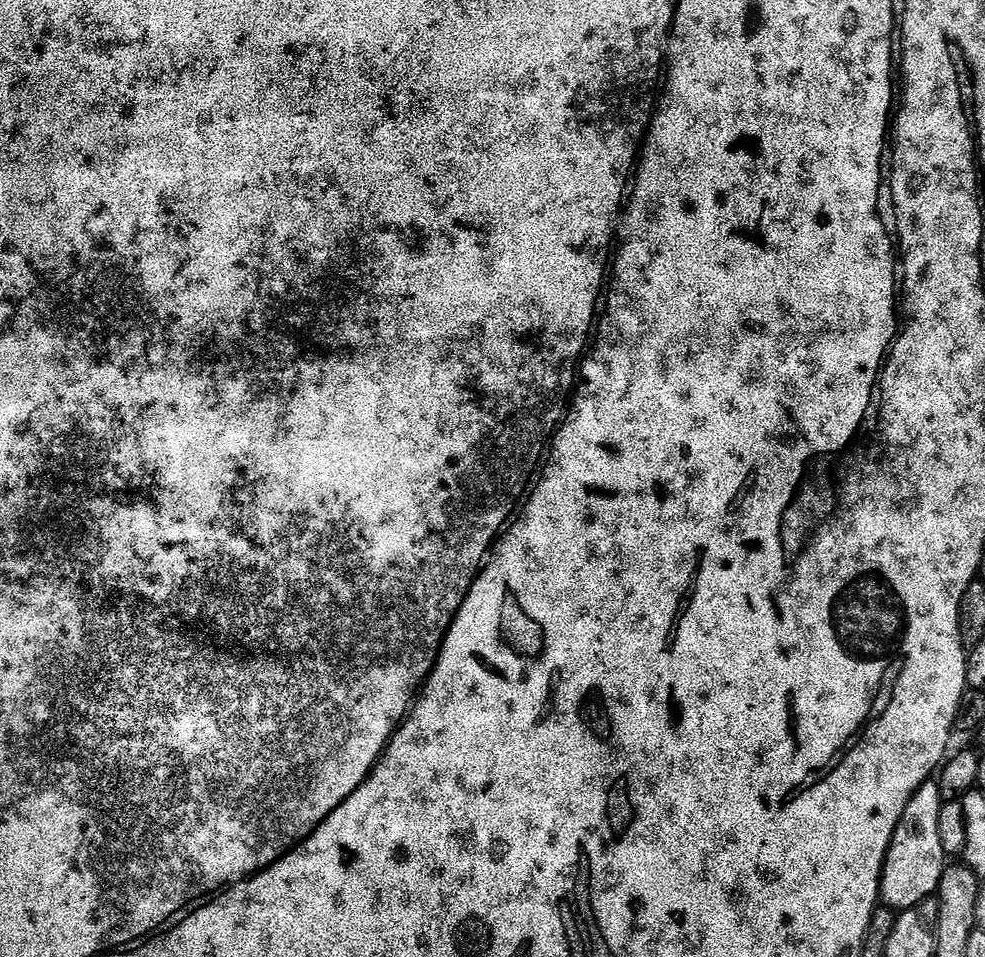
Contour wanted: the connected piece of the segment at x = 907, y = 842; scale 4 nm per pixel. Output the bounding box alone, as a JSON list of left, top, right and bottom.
[880,782,946,910]

